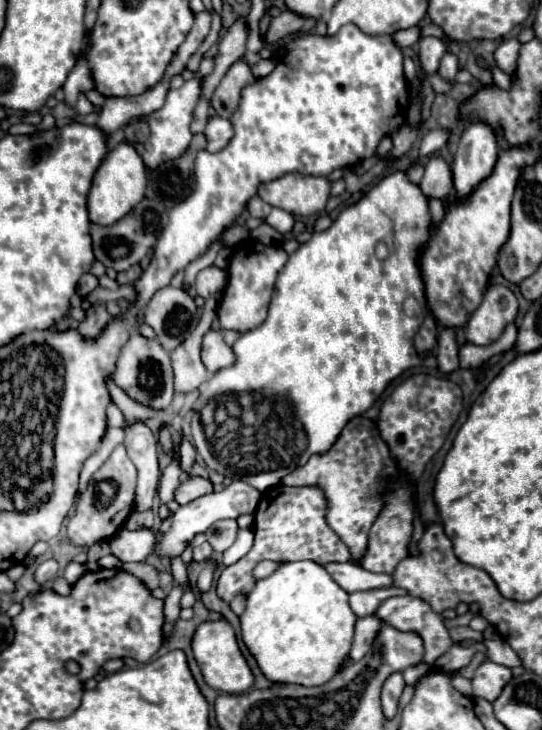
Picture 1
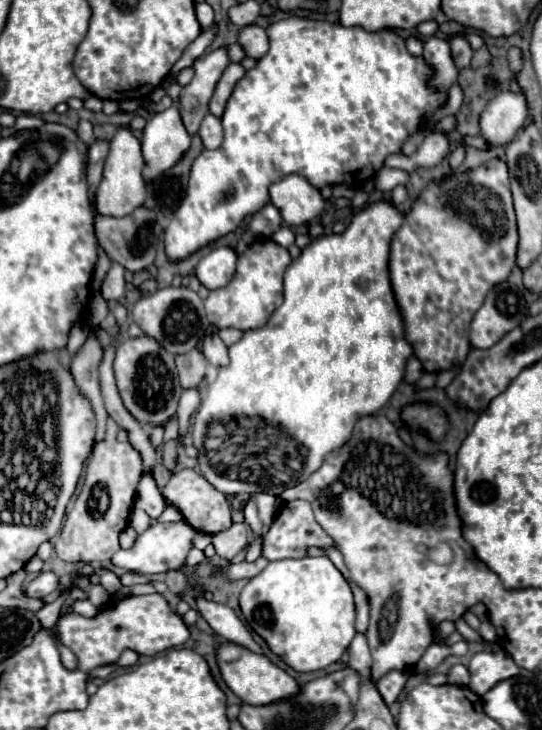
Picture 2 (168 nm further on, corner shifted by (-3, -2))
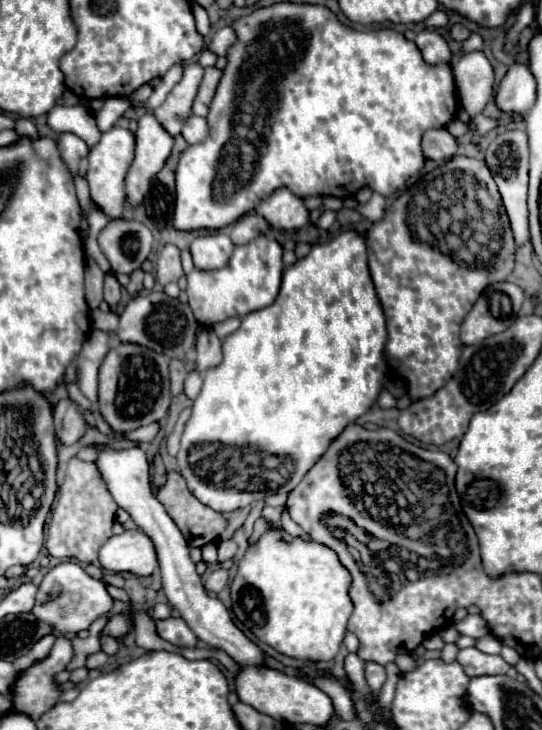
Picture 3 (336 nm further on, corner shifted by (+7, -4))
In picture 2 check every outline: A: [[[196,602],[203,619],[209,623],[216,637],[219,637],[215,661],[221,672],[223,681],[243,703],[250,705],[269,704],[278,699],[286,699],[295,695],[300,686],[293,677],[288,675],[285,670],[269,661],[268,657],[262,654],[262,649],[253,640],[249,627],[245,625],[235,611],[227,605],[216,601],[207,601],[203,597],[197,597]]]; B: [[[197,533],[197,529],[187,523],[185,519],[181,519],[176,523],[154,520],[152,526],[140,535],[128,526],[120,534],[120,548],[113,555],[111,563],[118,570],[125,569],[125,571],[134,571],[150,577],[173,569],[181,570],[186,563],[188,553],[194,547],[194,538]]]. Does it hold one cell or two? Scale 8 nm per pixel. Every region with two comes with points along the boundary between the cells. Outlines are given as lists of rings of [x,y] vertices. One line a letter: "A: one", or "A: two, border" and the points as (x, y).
A: two, border (221, 641), (226, 639), (237, 642), (261, 653)
B: two, border (138, 535), (133, 545), (128, 549), (120, 548)

